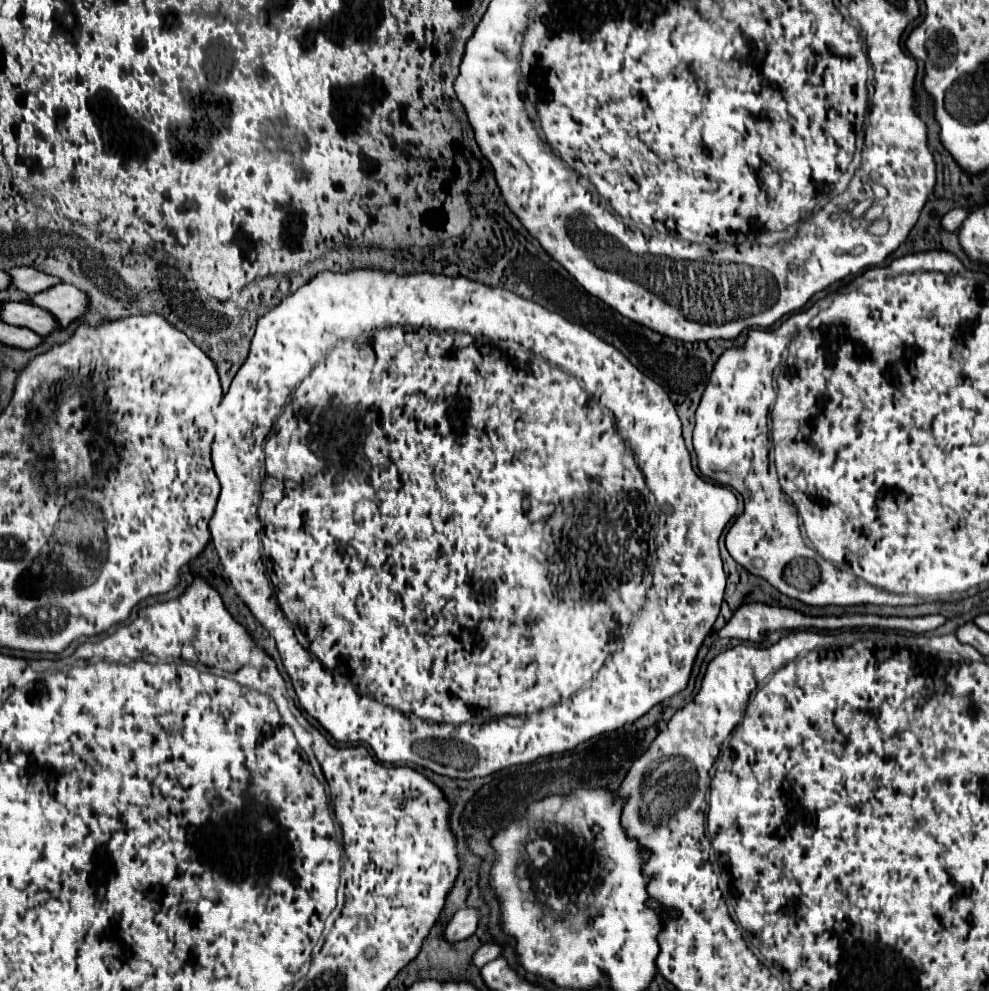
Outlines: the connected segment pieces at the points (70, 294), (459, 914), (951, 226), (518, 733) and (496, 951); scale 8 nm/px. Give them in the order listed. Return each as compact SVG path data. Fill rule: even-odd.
M58 283L46 291L40 291L28 301L34 303L36 307L46 309L64 327L68 327L74 319L86 313L88 307L88 297L76 287L66 283Z
M468 907L458 909L444 927L442 939L446 939L448 943L458 943L462 939L468 939L476 931L476 925L478 925L476 909L468 909Z
M968 209L948 211L948 213L942 217L942 229L944 229L944 231L950 231L950 233L958 231L960 225L962 225L962 221L966 219L966 215L968 215Z
M366 267L366 269L352 269L352 271L346 271L346 273L332 273L332 271L322 271L322 273L318 273L318 275L316 275L316 277L312 277L312 279L310 279L310 281L308 281L308 283L306 283L306 285L302 285L302 287L300 287L300 289L298 289L298 291L294 291L294 293L292 293L292 295L288 295L288 297L286 297L286 299L282 299L282 301L280 301L280 303L278 303L278 305L276 305L276 307L274 307L274 309L272 309L272 311L268 311L268 313L266 313L266 315L264 315L264 317L260 317L260 319L258 319L258 327L256 327L256 335L254 335L254 339L252 339L252 345L250 345L250 353L248 353L248 357L246 357L246 361L244 361L244 365L242 365L242 367L240 367L240 369L238 369L238 373L236 373L236 377L234 377L234 381L232 381L232 385L230 385L230 389L228 389L228 393L226 393L226 395L224 395L224 399L222 399L222 401L220 401L220 405L218 405L218 409L216 409L216 435L214 435L214 443L212 443L212 463L214 463L214 471L216 471L216 475L218 475L218 479L220 479L220 485L222 485L222 491L220 491L220 497L218 497L218 505L216 505L216 511L214 511L214 517L212 517L212 521L210 521L210 535L212 535L212 543L214 543L214 547L216 547L216 551L218 551L218 557L220 557L220 565L222 565L222 569L224 569L224 575L226 575L226 577L228 577L228 579L230 579L230 583L232 583L232 587L234 587L234 591L236 591L236 595L238 595L238 597L240 597L240 599L242 599L242 601L244 601L244 603L246 603L246 605L248 605L248 609L250 609L250 599L254 599L254 597L258 597L258 621L260 621L260 625L262 625L262 627L264 627L264 629L266 629L266 631L268 631L268 635L270 635L270 637L272 637L272 639L274 639L274 641L276 641L276 647L278 647L278 653L280 653L280 657L282 657L282 663L284 663L284 669L286 669L286 673L288 673L288 675L290 675L290 679L292 679L292 687L294 687L294 691L296 691L296 695L298 695L298 701L300 701L300 705L302 705L302 707L304 707L304 709L306 709L306 713L308 713L308 715L312 715L312 717L314 717L314 719L316 719L316 721L318 721L318 723L320 723L320 725L322 725L322 727L324 727L324 729L326 729L326 731L328 731L328 733L330 733L330 735L332 735L332 737L334 737L334 739L336 739L336 741L344 741L344 743L346 743L346 741L352 741L352 743L366 743L366 745L370 745L370 747L372 747L372 749L374 749L374 753L376 753L376 757L378 757L378 761L382 761L382 763L392 763L392 765L396 765L396 763L406 763L406 765L418 765L418 767L424 767L424 769L430 769L430 771L434 771L434 773L438 773L438 775L448 775L448 777L458 777L458 779L474 779L474 777L486 777L486 775L490 775L490 773L496 773L496 771L500 771L500 769L506 769L506 767L512 767L512 765L522 765L522 763L530 763L530 761L534 761L534 759L536 759L536 757L542 757L542 755L550 755L550 753L560 753L560 751L570 751L570 749L574 749L574 747L576 747L576 745L580 745L580 743L584 743L584 741L586 741L586 739L590 739L590 737L594 737L594 735L600 735L600 733L606 733L606 731L614 731L614 729L620 729L620 727L622 727L622 725L626 725L626 723L632 723L632 721L636 721L636 719L638 719L638 717L642 717L642 715L644 715L644 713L648 713L648 711L650 711L650 709L652 709L652 707L654 707L654 705L658 705L658 703L662 703L662 701L666 701L666 699L670 699L670 697L672 697L672 695L676 695L676 693L678 693L678 691L682 691L682 689L684 689L684 687L686 687L686 685L688 685L688 679L690 679L690 671L692 671L692 665L694 665L694 659L696 659L696 653L698 653L698 649L700 649L700 647L702 647L702 643L704 643L704 639L706 639L706 635L708 635L708 633L710 633L710 629L712 629L712 625L714 625L714 621L716 621L716 619L718 619L718 613L720 613L720 603L722 603L722 602L723 602L723 598L724 598L724 587L726 587L726 577L724 577L724 568L723 568L723 561L722 561L722 559L720 559L720 549L718 549L718 539L720 539L720 535L722 535L722 531L724 531L724 527L726 527L726 525L728 525L728 521L730 521L730 519L732 519L732 517L734 517L734 513L736 513L736 495L734 495L734 493L732 493L732 491L730 491L730 489L726 489L726 487L722 487L722 485L716 485L716 483L712 483L712 481L706 481L706 479L702 479L702 477L698 477L698 475L696 475L696 471L694 471L694 469L692 469L692 459L690 459L690 453L688 453L688 449L686 449L686 445L684 445L684 437L682 437L682 423L680 423L680 419L678 419L678 415L676 415L676 409L674 409L674 405L672 405L672 401L670 401L670 397L668 397L668 393L666 393L666 391L664 391L664 389L662 389L662 387L660 387L660 385L658 385L658 383L654 383L654 381L652 381L652 379L650 379L650 377L646 377L646 375L644 375L644 373L642 373L642 371L638 371L638 369L636 369L636 367L634 367L634 365L632 365L632 363L630 363L630 361L628 361L628 359L626 359L626 357L624 357L624 355L622 355L622 353L620 353L620 351L618 351L618 349L616 349L616 347L612 347L612 345L610 345L610 343L606 343L606 341L604 341L604 339L600 339L600 337L596 337L596 335L594 335L594 333L592 333L592 331L588 331L588 329L584 329L584 327L580 327L580 325L576 325L576 323L572 323L572 321L568 321L568 319L564 319L564 317L562 317L562 315L558 315L558 313L552 313L552 311L548 311L548 309L544 309L544 307L542 307L542 305L536 305L536 303L532 303L532 301L528 301L528 299L524 299L524 297L520 297L520 295L516 295L516 293L512 293L512 291L506 291L506 289L502 289L502 287L490 287L490 285L484 285L484 283L480 283L480 281L474 281L474 279L468 279L468 277L446 277L446 275L436 275L436 273L414 273L414 275L396 275L396 273L394 273L394 271L382 271L382 269L374 269L374 267ZM304 371L310 371L310 375L308 375L308 377L304 377ZM248 577L262 577L262 579L270 579L270 583L272 583L272 587L274 587L274 591L276 591L276 593L262 593L262 585L258 585L258 587L256 587L256 589L252 589L252 583L250 583L250 579L248 579ZM280 609L282 609L282 611L284 611L284 613L288 613L288 615L290 615L290 621L302 621L302 625L304 625L304 633L306 633L306 641L308 641L308 649L310 649L310 651L308 651L308 649L304 649L304 647L302 647L302 645L300 645L300 643L298 643L298 639L296 639L296 637L294 637L294 627L292 627L292 623L288 623L288 619L284 619L284 613L282 613L282 611L280 611ZM506 715L512 715L512 717L520 717L520 719L524 719L524 725L522 725L522 727L520 727L520 729L514 729L514 727L510 727L510 725L490 725L490 733L488 733L488 749L492 749L492 747L496 747L496 749L498 749L498 747L506 747L506 749L508 749L508 751L488 751L488 749L470 749L470 731L472 731L472 727L470 727L470 725L482 725L482 723L486 723L486 721L488 721L488 723L490 723L490 721L492 721L492 719L500 719L500 717L506 717Z
M486 943L486 945L482 945L474 955L472 955L472 965L474 967L484 967L488 961L494 961L496 957L500 955L500 947L496 945L496 943Z

